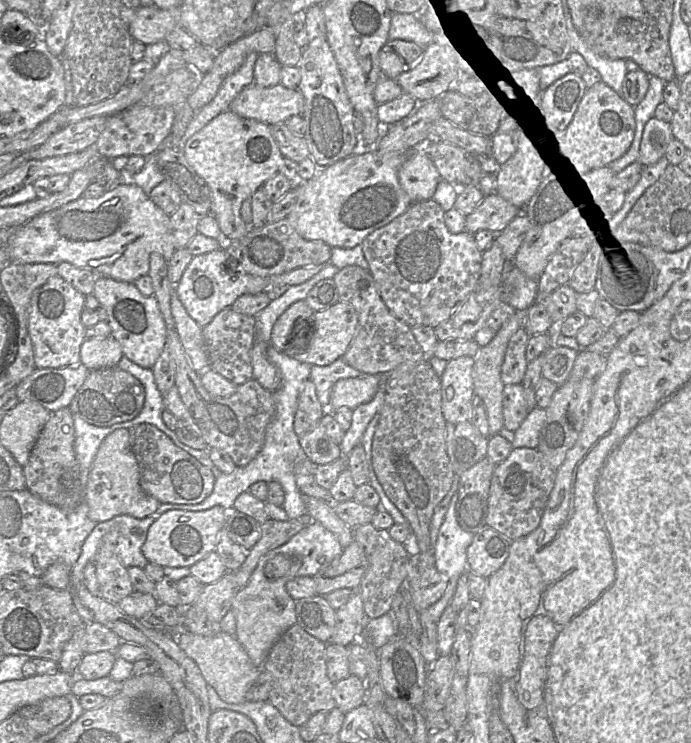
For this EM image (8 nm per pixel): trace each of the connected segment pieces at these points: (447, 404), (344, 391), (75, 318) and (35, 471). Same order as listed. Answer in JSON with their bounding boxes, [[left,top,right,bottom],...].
[[441,356,475,423],[328,374,380,412],[28,275,86,369],[23,408,83,511]]

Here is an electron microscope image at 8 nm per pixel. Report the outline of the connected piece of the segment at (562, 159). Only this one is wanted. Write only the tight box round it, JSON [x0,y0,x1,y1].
[546,81,634,166]

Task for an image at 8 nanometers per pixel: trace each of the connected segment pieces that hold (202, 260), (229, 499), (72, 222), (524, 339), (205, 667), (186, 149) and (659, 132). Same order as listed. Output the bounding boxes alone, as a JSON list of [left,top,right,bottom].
[[175,248,326,328],[153,345,314,526],[4,184,176,284],[501,328,529,385],[176,631,261,704],[182,110,284,241],[638,117,673,167]]

